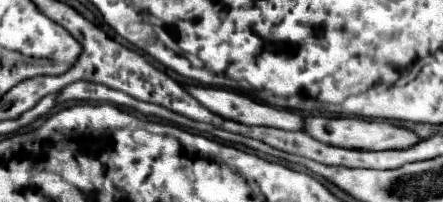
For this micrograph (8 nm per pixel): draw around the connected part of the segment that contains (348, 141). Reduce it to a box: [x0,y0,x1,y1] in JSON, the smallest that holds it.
[306,117,420,151]

